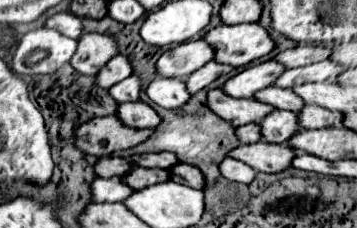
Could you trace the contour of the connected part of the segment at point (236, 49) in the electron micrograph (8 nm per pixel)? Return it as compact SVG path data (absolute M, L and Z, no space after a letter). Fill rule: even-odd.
M260 22L236 24L236 26L218 26L212 28L204 40L214 48L216 62L230 66L246 66L254 60L260 60L274 52L276 44L266 28Z

